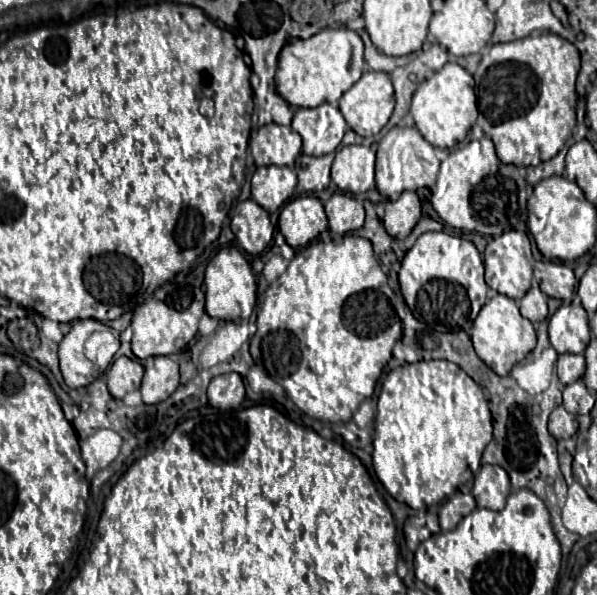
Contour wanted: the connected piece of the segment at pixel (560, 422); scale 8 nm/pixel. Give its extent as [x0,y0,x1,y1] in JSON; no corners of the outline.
[549,405,578,439]

